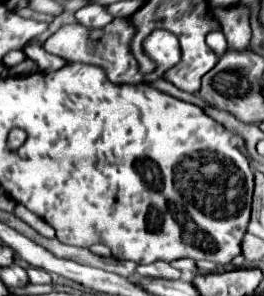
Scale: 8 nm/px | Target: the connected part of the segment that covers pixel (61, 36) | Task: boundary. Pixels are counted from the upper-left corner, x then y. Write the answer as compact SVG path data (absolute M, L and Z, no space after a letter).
M118 17L112 23L108 23L104 29L88 29L80 23L76 23L76 25L64 25L52 37L48 37L44 43L44 49L52 55L66 59L66 61L80 61L80 63L98 65L106 71L108 79L116 85L122 85L122 83L138 85L138 83L154 83L158 79L164 79L166 71L172 69L180 61L180 45L174 45L174 55L164 55L164 61L154 69L154 73L144 75L144 73L140 73L138 61L130 51L134 35L136 35L136 27L130 23L130 19Z

